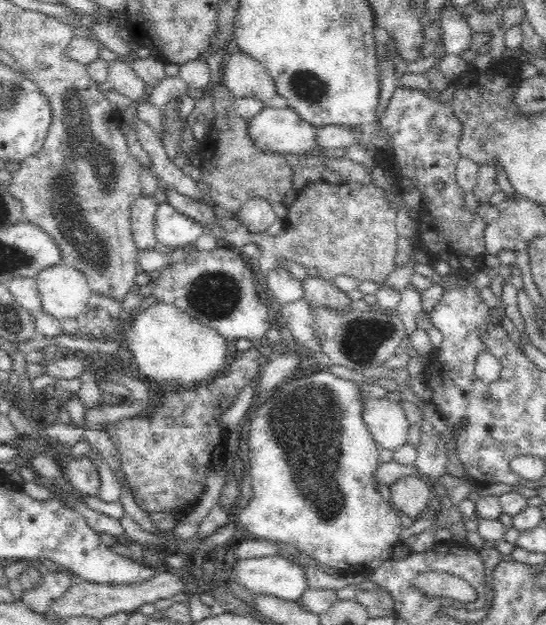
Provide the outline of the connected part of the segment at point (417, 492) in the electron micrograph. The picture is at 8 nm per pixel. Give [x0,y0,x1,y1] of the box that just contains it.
[389,476,430,519]

